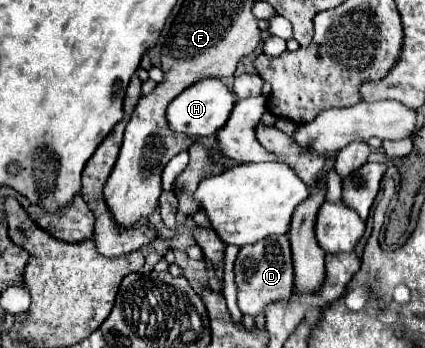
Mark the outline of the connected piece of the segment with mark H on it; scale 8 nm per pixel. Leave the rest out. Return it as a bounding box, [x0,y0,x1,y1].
[167,77,235,137]

